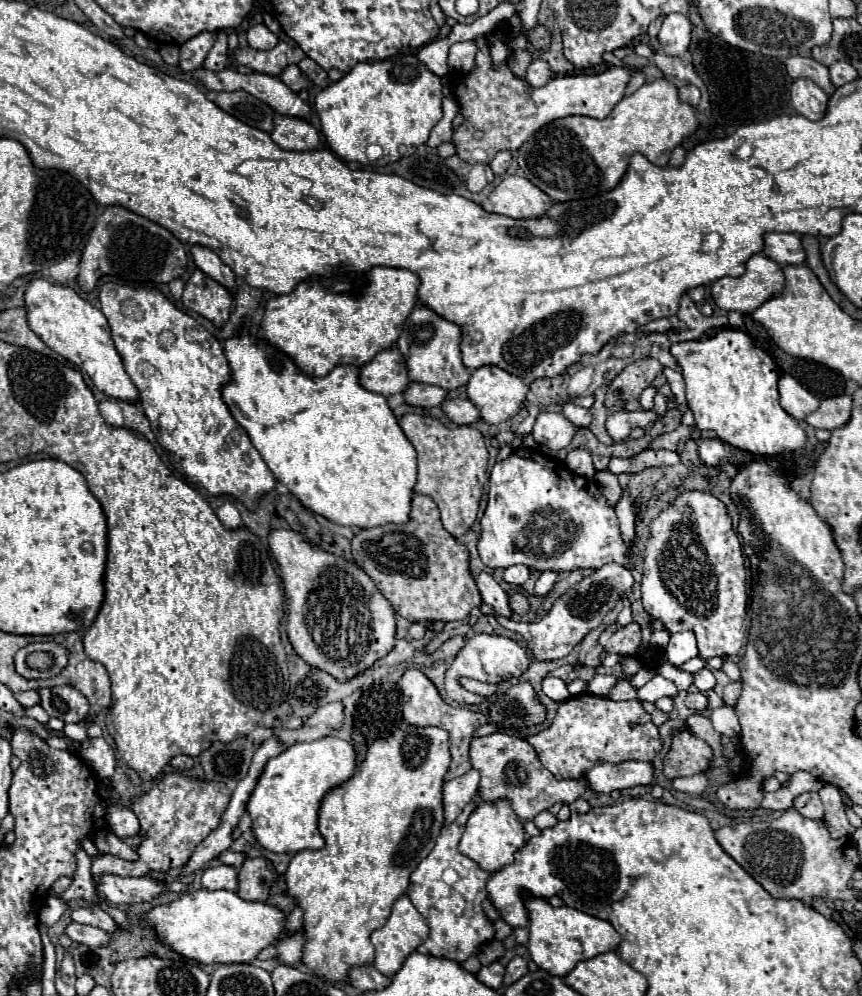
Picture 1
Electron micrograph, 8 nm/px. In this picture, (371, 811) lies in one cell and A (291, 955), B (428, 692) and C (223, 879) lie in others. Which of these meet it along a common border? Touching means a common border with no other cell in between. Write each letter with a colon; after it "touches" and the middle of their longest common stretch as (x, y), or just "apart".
A: touches (302, 946)
B: touches (448, 741)
C: apart

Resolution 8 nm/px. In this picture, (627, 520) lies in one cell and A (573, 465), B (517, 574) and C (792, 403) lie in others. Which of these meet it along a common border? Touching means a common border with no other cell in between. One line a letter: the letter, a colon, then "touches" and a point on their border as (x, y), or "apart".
A: apart
B: apart
C: apart

